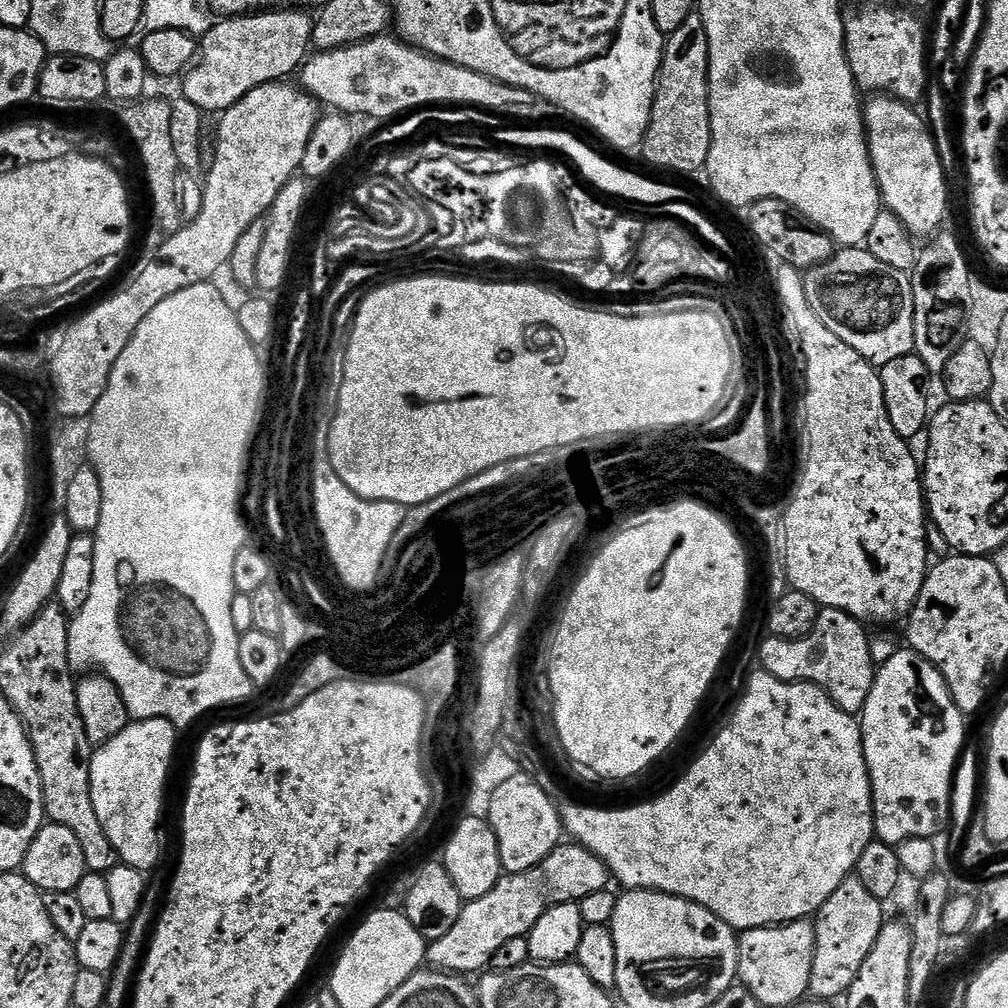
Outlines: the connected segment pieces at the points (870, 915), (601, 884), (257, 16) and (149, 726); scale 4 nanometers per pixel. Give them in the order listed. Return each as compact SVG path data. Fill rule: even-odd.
M849 878L826 898L826 902L816 913L816 941L814 942L814 966L810 970L809 993L821 1001L835 1001L835 996L843 997L858 976L867 955L874 949L882 930L886 915L885 905L862 882Z
M574 842L563 843L538 866L525 872L501 875L490 894L467 901L460 909L458 922L450 926L448 933L427 945L427 963L441 972L483 973L499 947L509 938L527 936L534 922L538 922L547 909L554 905L579 903L589 894L605 891L609 884L608 868L596 855Z
M257 10L251 14L241 14L231 18L221 19L221 24L213 23L208 33L198 44L198 55L194 63L183 73L183 99L194 102L200 111L205 114L223 114L230 106L234 106L250 90L263 84L284 82L301 67L310 56L312 48L312 21L313 17L304 10L292 12L276 12L277 10Z
M162 718L133 719L120 733L99 745L93 751L92 760L88 764L90 766L90 798L94 802L94 814L98 814L98 822L102 822L102 830L106 830L106 838L110 838L110 843L114 845L114 850L119 854L123 863L145 874L151 873L151 868L160 860L160 832L156 827L159 826L160 815L164 812L164 787L168 784L168 771L172 768L172 755L176 752L176 732L178 732L177 725L171 724L169 720L163 720Z

